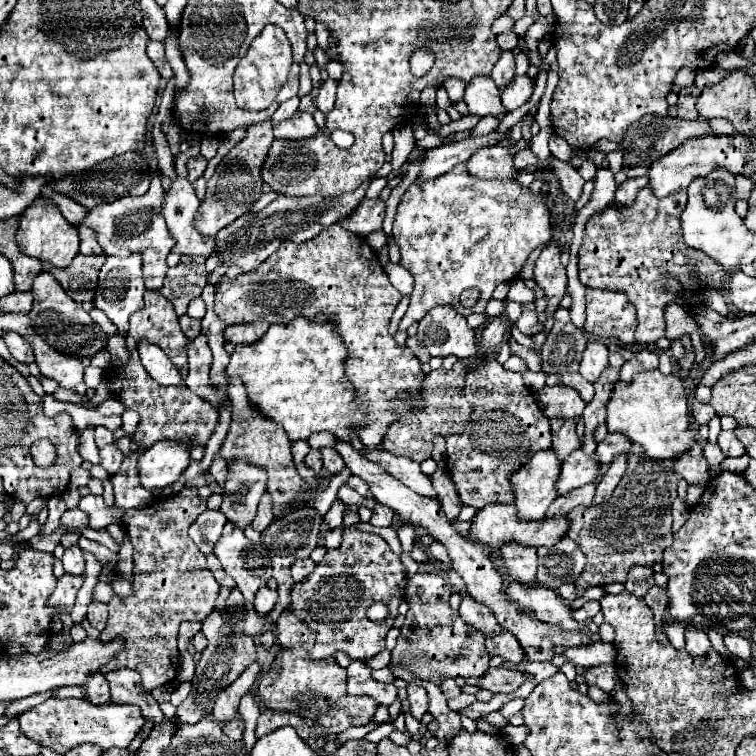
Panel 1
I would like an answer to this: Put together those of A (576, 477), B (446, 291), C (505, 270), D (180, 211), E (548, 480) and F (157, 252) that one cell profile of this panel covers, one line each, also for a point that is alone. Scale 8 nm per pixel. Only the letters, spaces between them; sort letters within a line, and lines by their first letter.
A
B C
D
E
F

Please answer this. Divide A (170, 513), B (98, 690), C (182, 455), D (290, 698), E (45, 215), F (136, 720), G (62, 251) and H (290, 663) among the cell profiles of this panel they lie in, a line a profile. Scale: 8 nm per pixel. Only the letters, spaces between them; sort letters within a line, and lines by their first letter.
A
B
C
D H
E G
F

